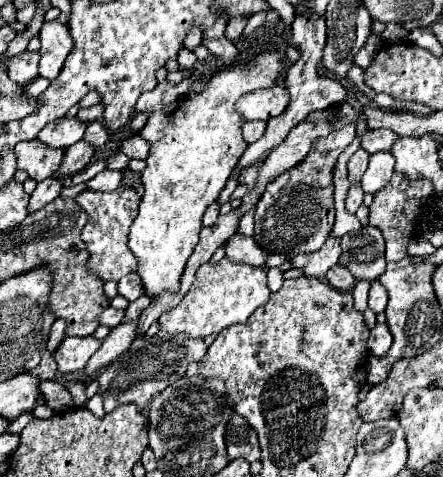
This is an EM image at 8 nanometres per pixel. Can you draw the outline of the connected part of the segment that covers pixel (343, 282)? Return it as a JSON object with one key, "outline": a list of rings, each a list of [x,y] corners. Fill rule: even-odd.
{"outline":[[[335,264],[333,268],[329,268],[329,272],[325,274],[325,278],[329,280],[329,284],[331,284],[333,288],[337,288],[337,290],[341,290],[341,292],[349,292],[349,290],[353,290],[353,286],[355,286],[353,274],[351,274],[347,268],[339,266],[339,264]]]}

